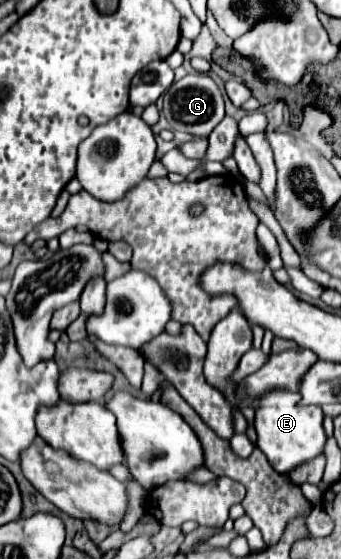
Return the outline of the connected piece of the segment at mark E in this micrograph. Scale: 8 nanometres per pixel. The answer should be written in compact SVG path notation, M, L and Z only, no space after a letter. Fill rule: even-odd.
M270 389L256 401L256 419L254 429L258 429L256 445L268 457L272 469L278 473L286 473L296 465L318 457L324 451L324 427L322 427L322 409L316 405L300 405L294 403L294 397L300 393L292 393L288 389Z

